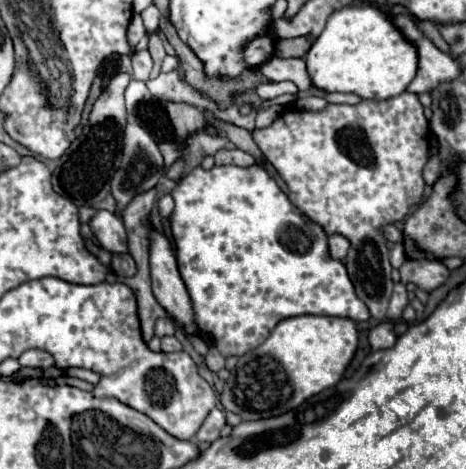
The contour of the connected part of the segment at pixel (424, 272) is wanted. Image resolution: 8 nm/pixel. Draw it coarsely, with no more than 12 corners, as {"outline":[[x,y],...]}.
{"outline":[[407,259],[399,267],[403,283],[433,291],[449,277],[433,261]]}

